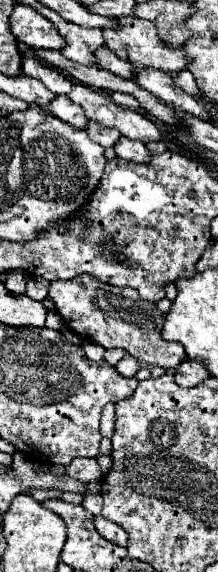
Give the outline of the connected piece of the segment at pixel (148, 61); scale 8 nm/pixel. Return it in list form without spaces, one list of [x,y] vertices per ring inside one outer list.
[[[127,16],[127,18],[117,18],[119,22],[119,28],[117,30],[103,30],[103,38],[105,38],[105,44],[109,50],[119,50],[119,48],[125,48],[127,54],[129,54],[129,62],[135,66],[135,68],[153,68],[153,70],[161,70],[165,74],[177,74],[181,70],[187,70],[189,62],[185,60],[185,48],[183,44],[179,48],[171,48],[167,46],[161,38],[159,38],[159,32],[155,28],[153,22],[149,20],[139,20],[139,18],[133,18],[133,16]]]

